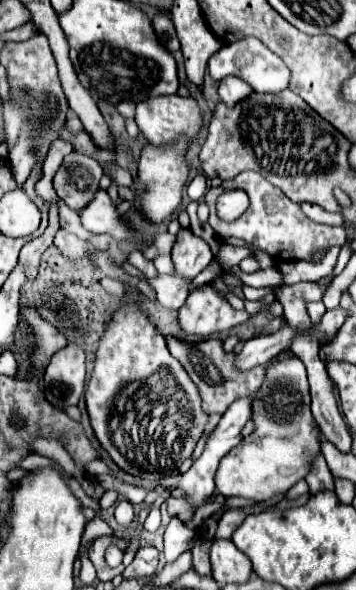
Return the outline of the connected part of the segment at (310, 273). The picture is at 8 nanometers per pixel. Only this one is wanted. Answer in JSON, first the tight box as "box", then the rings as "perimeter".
{"box":[278,247,340,285],"perimeter":[[[330,247],[326,257],[320,263],[310,261],[282,261],[278,263],[278,269],[284,275],[284,285],[292,285],[298,281],[320,281],[328,275],[332,275],[336,267],[340,247]]]}

